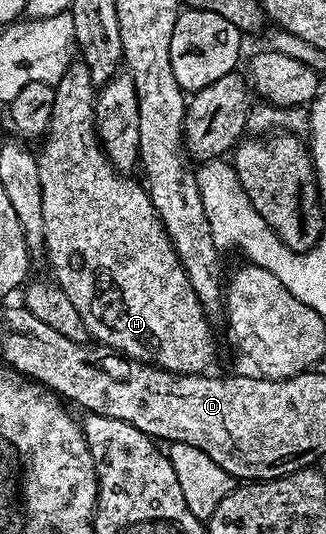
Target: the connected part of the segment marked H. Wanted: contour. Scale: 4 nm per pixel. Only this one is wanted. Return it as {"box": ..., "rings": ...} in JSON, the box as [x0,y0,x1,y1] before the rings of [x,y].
{"box":[36,59,214,374],"rings":[[[81,59],[71,60],[70,66],[66,68],[64,75],[60,75],[57,85],[54,86],[50,127],[41,142],[42,150],[37,150],[36,153],[40,167],[40,203],[44,211],[45,260],[50,260],[50,269],[54,272],[53,280],[63,289],[65,295],[68,295],[68,299],[79,312],[87,334],[99,346],[120,353],[123,357],[131,357],[133,361],[141,361],[144,365],[157,365],[159,369],[166,369],[169,373],[205,374],[209,370],[206,368],[214,361],[214,329],[210,326],[211,318],[204,311],[200,299],[196,297],[192,283],[188,281],[188,275],[170,242],[170,236],[166,233],[162,220],[159,219],[158,212],[154,210],[154,205],[150,201],[149,192],[143,186],[141,189],[136,182],[129,181],[126,178],[129,176],[125,172],[115,169],[107,159],[106,152],[102,150],[102,143],[98,139],[98,128],[94,125],[95,96],[96,86],[92,79],[90,65]]]}

